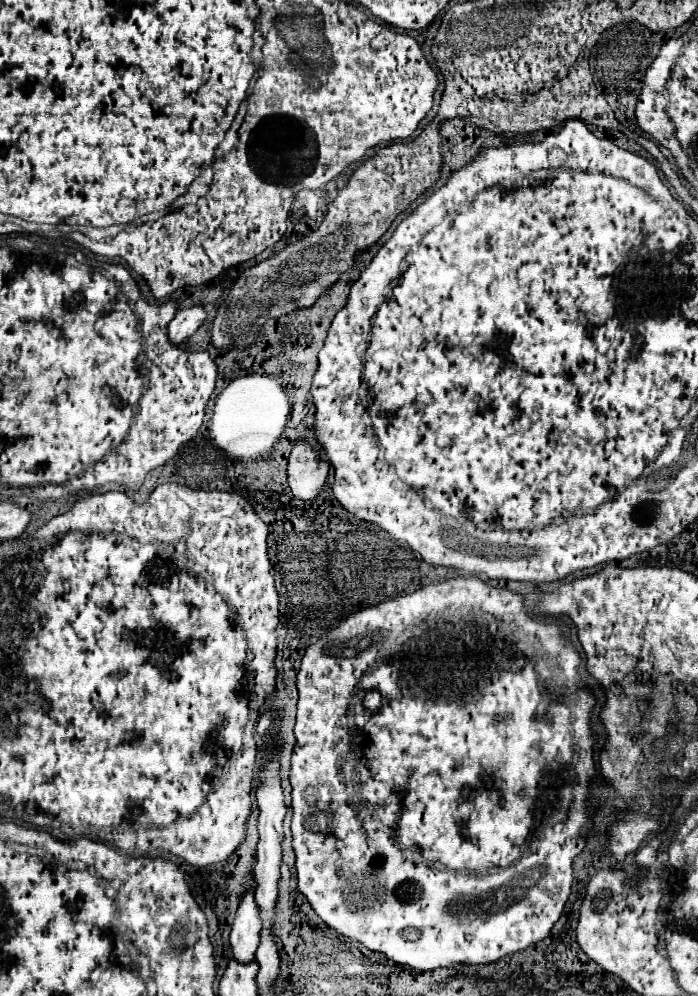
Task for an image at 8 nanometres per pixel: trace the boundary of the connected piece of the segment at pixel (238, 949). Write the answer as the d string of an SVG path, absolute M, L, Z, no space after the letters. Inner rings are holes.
M252 884L240 902L236 912L232 932L230 932L230 946L232 956L240 964L250 964L254 960L254 952L258 948L258 932L260 932L260 918L256 916L256 902L254 902L254 888Z

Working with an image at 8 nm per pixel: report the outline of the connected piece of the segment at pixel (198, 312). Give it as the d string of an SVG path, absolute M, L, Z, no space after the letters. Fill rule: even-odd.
M192 304L190 308L182 308L176 312L174 320L168 324L168 338L172 342L186 342L206 320L208 312L202 304Z

